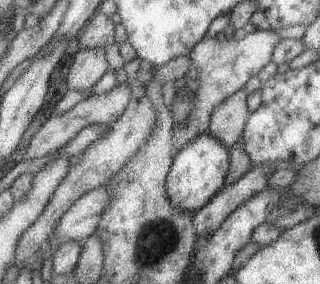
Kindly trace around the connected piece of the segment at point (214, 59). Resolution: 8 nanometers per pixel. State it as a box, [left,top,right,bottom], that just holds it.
[173,27,281,154]

